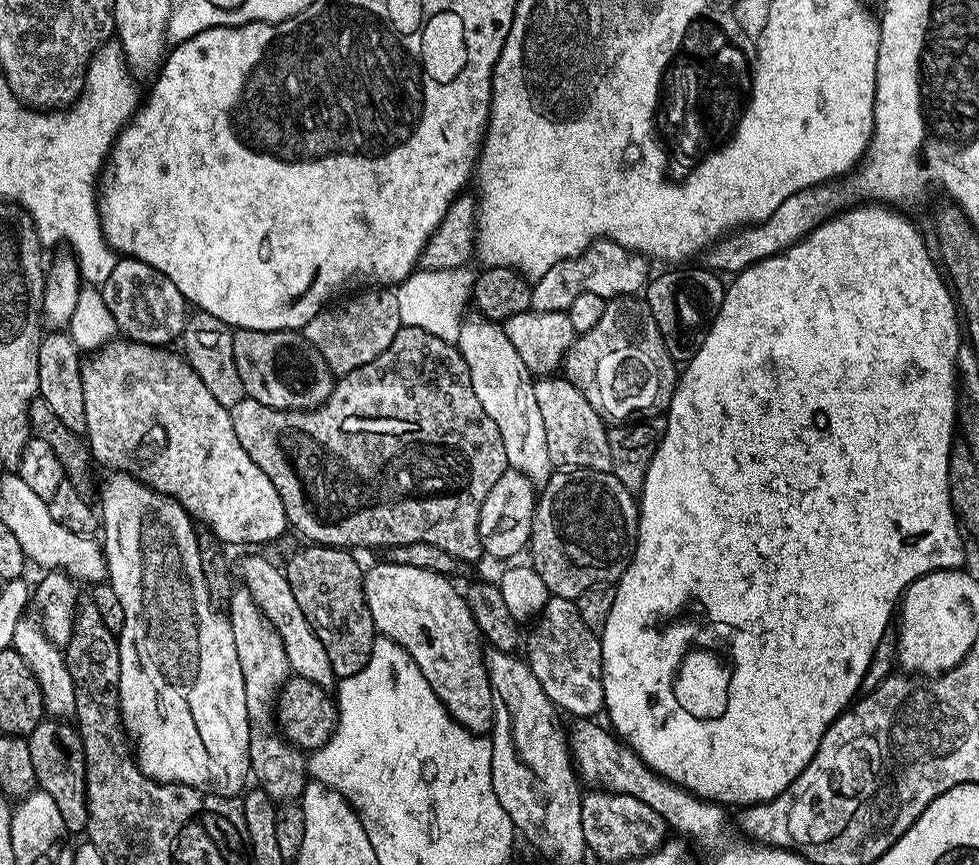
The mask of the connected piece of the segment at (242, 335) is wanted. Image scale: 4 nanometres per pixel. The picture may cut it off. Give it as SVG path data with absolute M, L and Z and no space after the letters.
M237 328L232 337L238 374L242 374L242 386L251 399L271 408L289 408L303 412L320 407L330 398L334 374L322 354L318 354L316 347L304 337L303 331L267 332Z

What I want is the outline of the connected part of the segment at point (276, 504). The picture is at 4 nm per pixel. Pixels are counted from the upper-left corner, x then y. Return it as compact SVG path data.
M113 338L104 345L103 348L95 349L91 353L92 356L83 361L80 365L82 370L82 398L86 398L86 426L88 431L86 433L86 443L88 451L92 454L92 459L97 465L109 464L109 469L113 471L124 471L128 472L137 479L143 480L145 484L149 484L151 488L155 489L156 492L162 492L167 496L172 496L178 503L181 504L188 515L195 518L201 525L204 525L208 530L212 531L225 545L231 546L231 544L268 544L271 540L276 540L284 531L289 531L290 525L286 518L286 510L282 506L282 498L278 498L278 490L274 490L274 482L270 482L270 478L266 478L266 474L262 474L262 470L258 470L258 466L254 462L254 458L250 458L250 454L246 454L246 450L242 450L242 442L238 442L238 434L234 434L234 422L232 421L232 414L229 409L222 406L222 402L218 402L218 398L214 398L214 394L210 394L210 390L206 390L206 382L202 382L202 378L198 378L198 374L193 370L188 361L184 359L183 355L179 351L171 352L173 349L168 346L157 346L155 344L139 344L137 340L130 340L127 338Z

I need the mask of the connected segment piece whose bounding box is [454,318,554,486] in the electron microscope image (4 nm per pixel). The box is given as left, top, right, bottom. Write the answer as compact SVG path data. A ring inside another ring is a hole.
M465 319L460 325L460 333L454 338L462 358L466 358L474 394L478 394L482 410L494 418L494 426L498 426L498 434L502 434L509 469L521 472L532 480L533 485L543 486L552 477L554 465L546 446L546 425L542 423L542 414L534 399L534 375L526 368L497 321L475 319Z

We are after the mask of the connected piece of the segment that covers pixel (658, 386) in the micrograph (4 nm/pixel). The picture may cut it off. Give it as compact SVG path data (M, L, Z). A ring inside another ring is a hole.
M633 294L613 296L605 303L598 323L590 326L590 330L579 333L565 352L562 372L605 421L628 422L633 418L652 418L655 412L663 413L667 409L676 389L678 364L666 350L666 342L658 330L658 322L654 322L647 299Z

